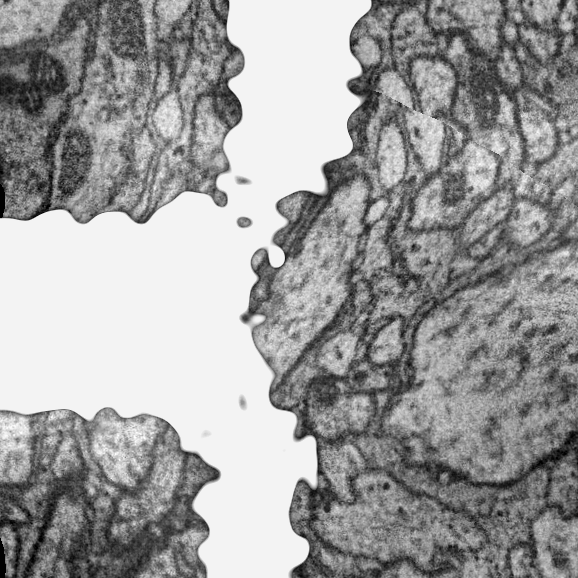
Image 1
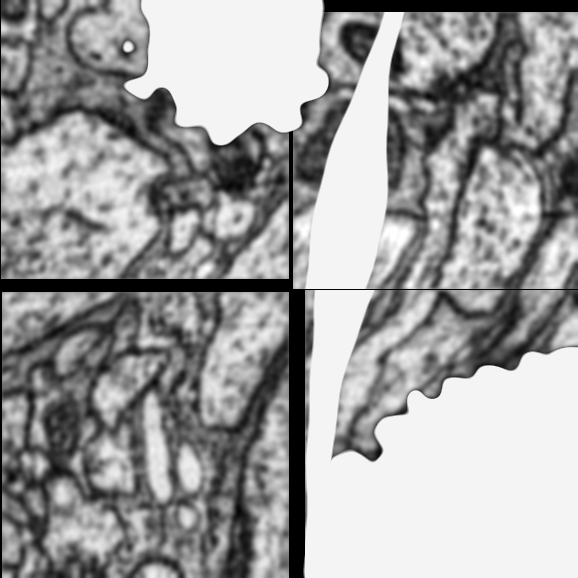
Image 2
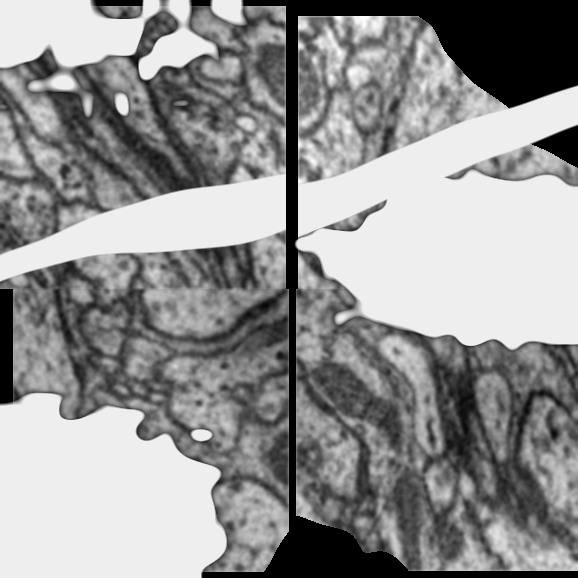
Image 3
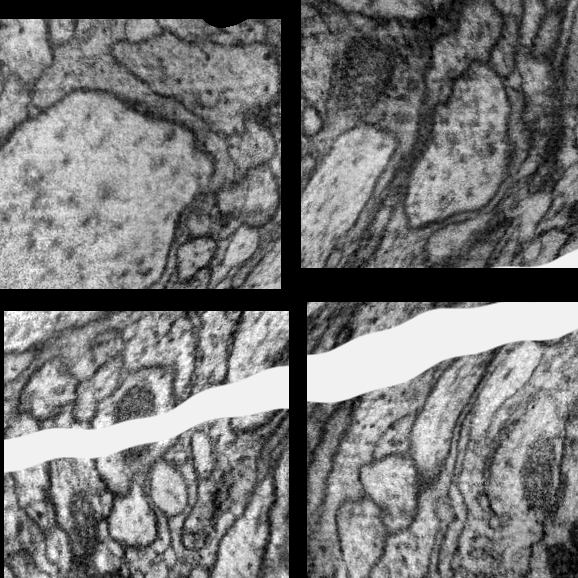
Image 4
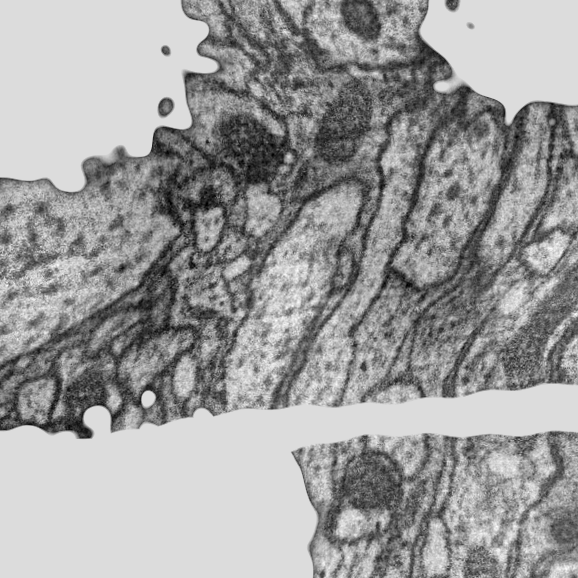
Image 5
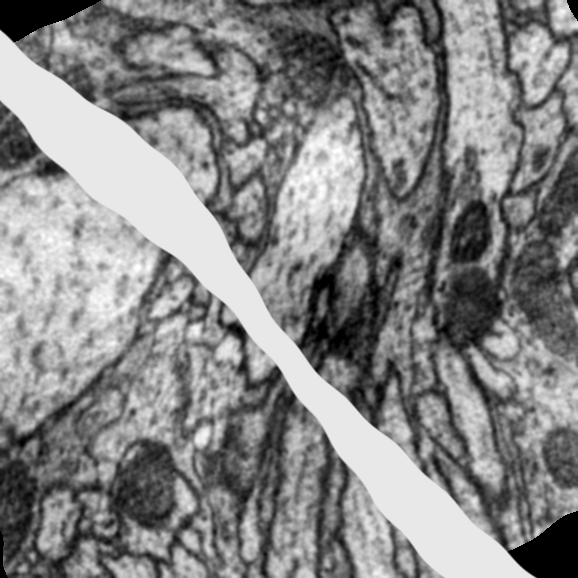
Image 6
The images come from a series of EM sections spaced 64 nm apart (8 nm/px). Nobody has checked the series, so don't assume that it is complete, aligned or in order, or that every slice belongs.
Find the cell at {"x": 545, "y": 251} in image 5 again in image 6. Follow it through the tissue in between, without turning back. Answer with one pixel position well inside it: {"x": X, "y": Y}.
{"x": 518, "y": 209}

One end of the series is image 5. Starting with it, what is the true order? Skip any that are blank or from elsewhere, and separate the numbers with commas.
5, 2, 1, 4, 3, 6

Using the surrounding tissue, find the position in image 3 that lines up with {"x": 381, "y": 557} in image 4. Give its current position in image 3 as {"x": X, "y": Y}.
{"x": 41, "y": 186}

